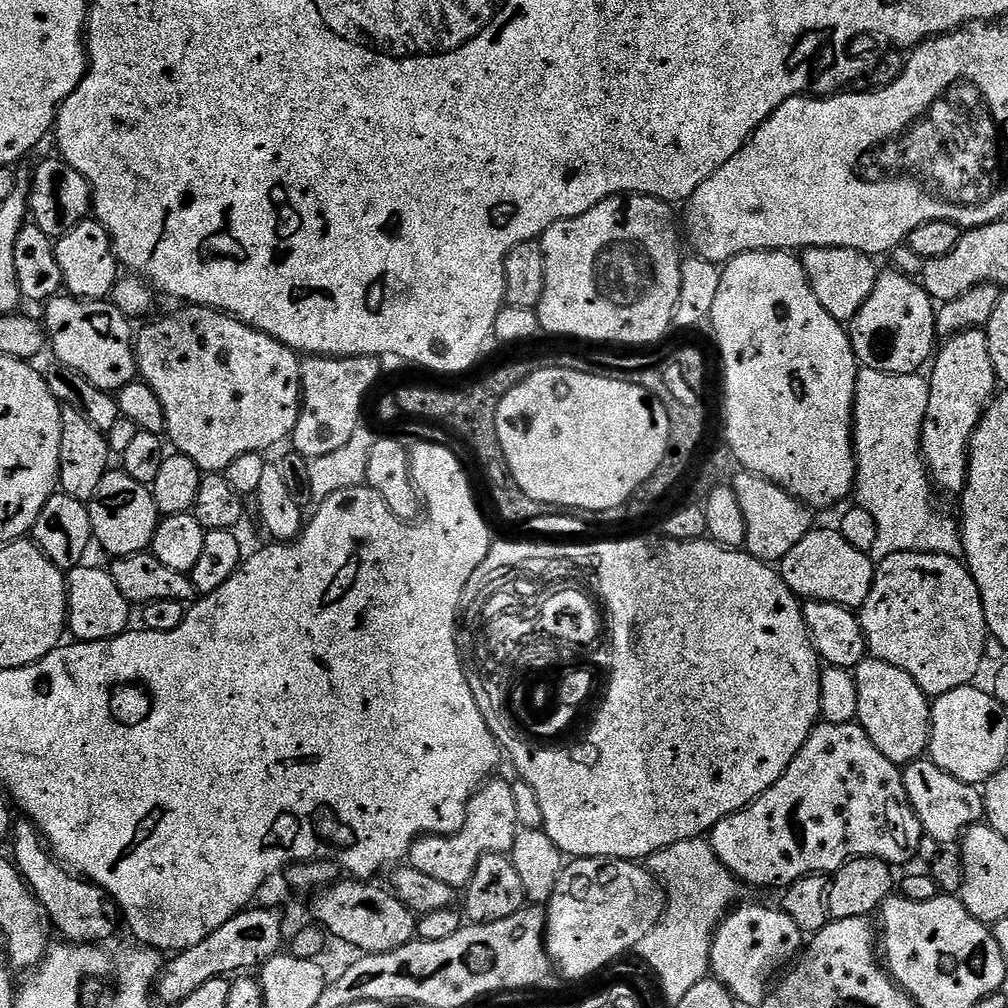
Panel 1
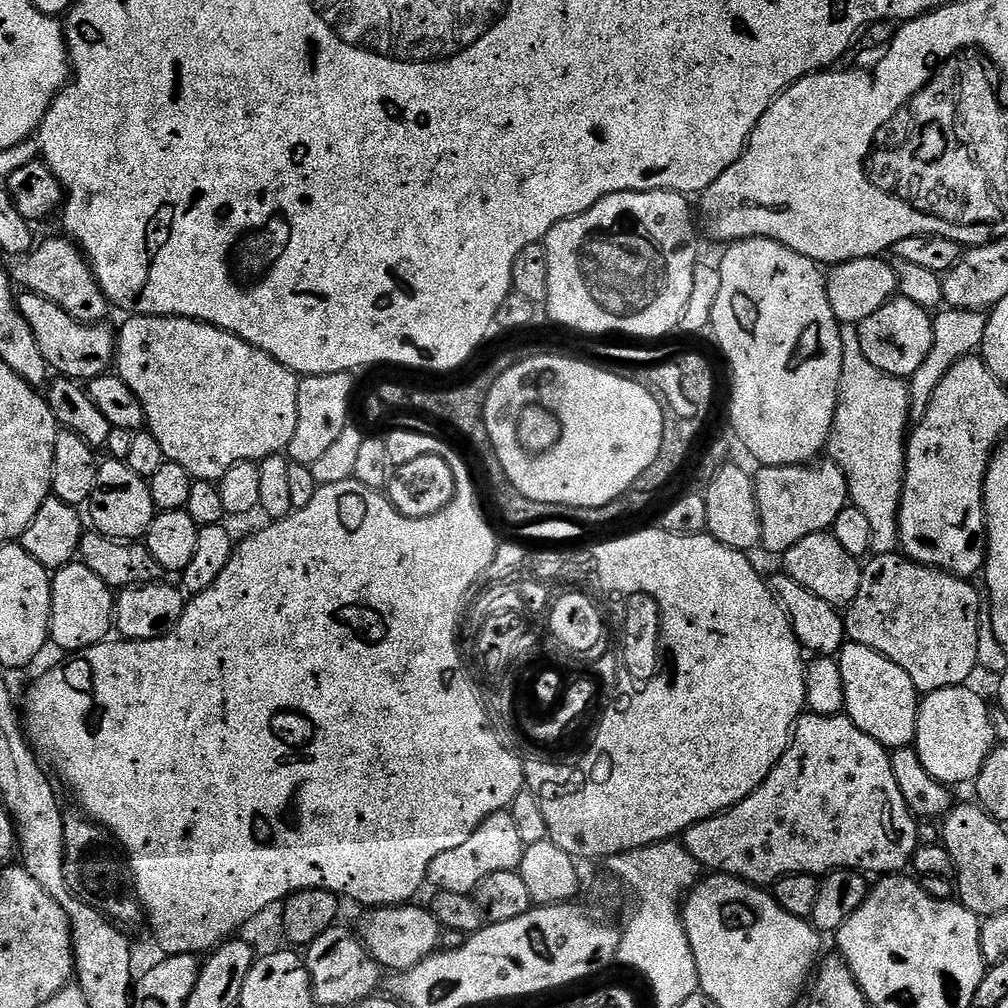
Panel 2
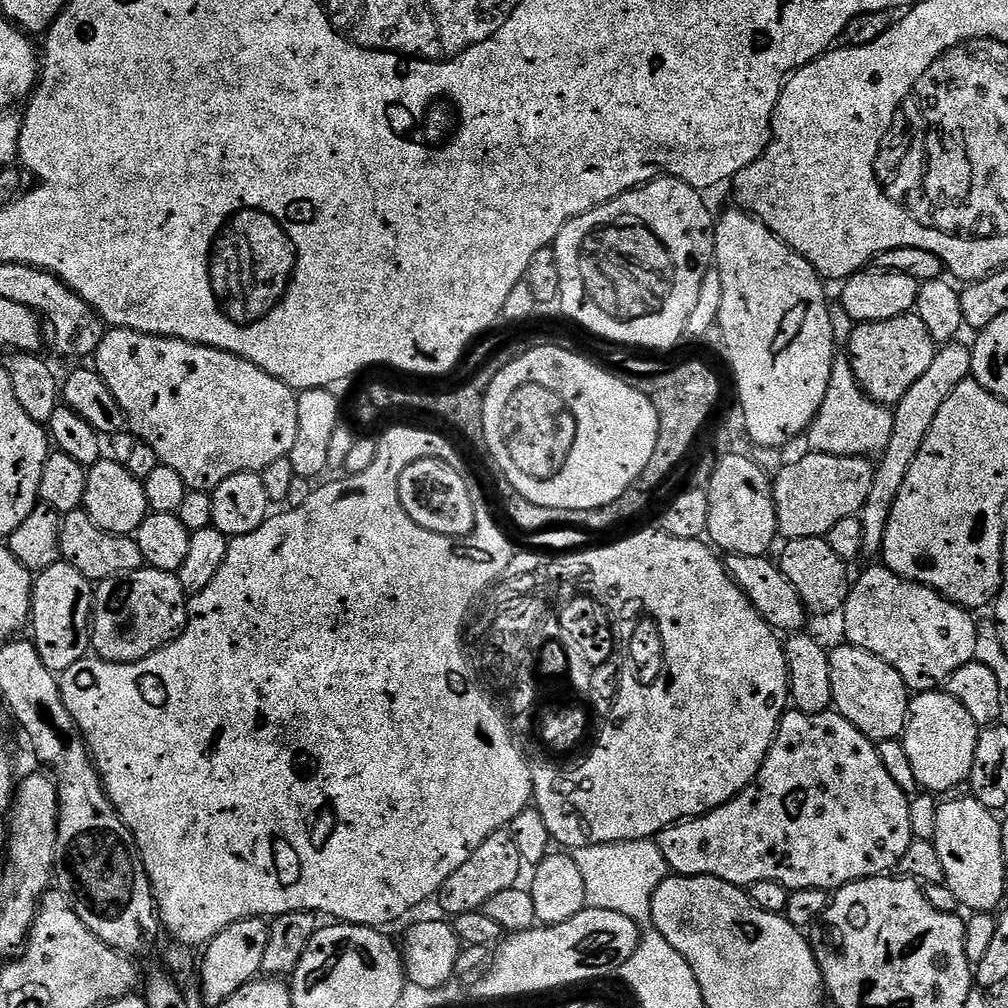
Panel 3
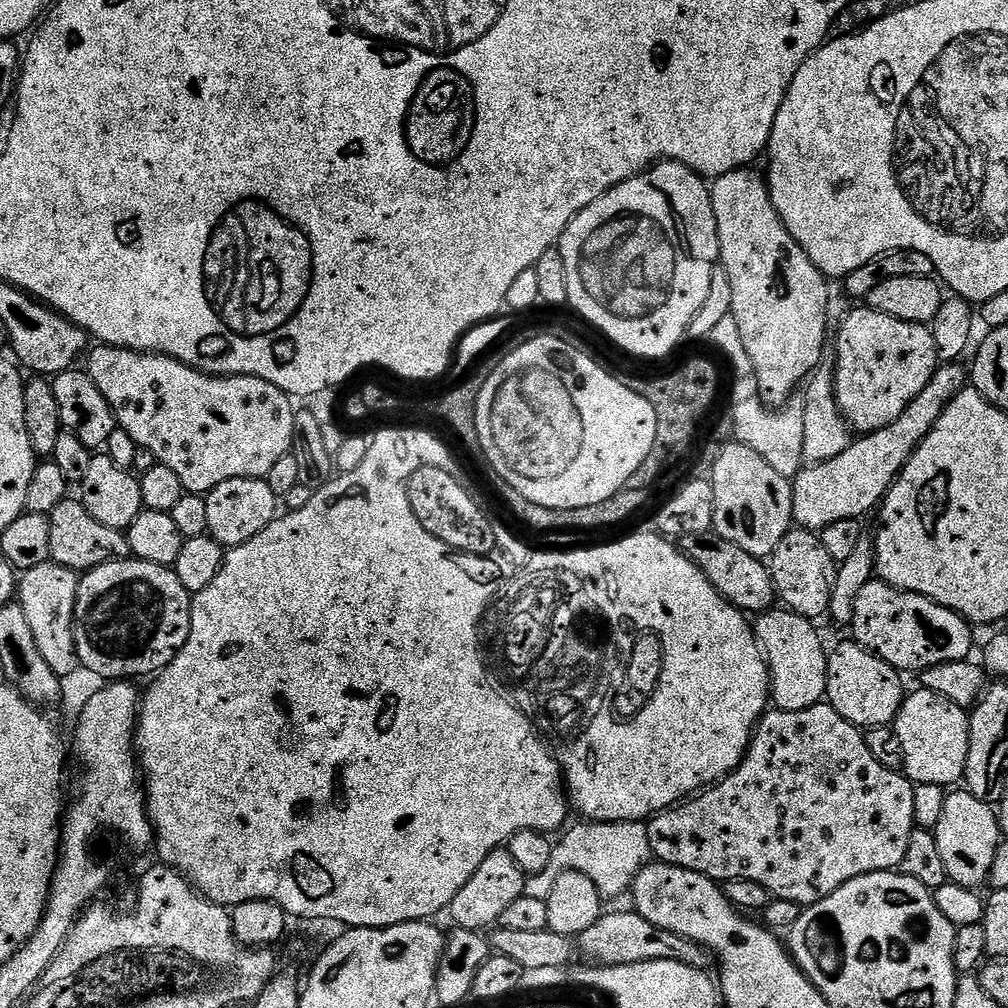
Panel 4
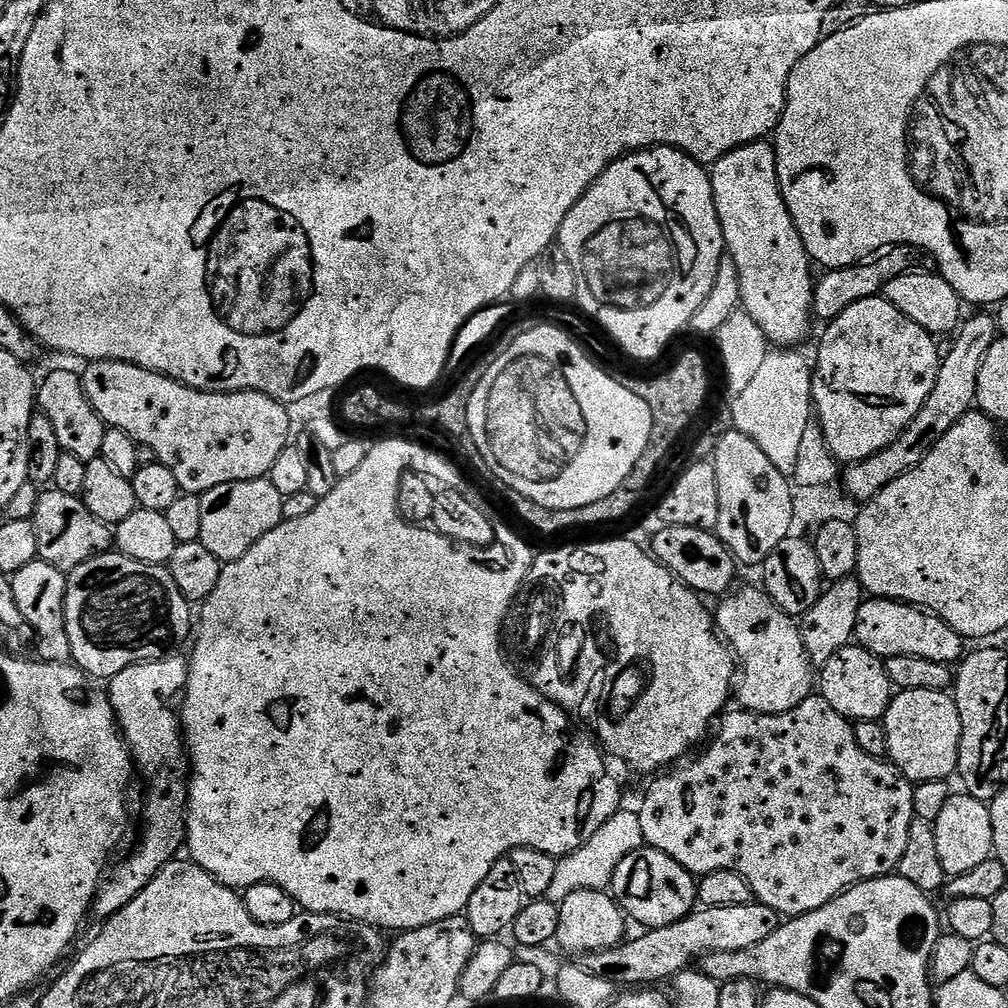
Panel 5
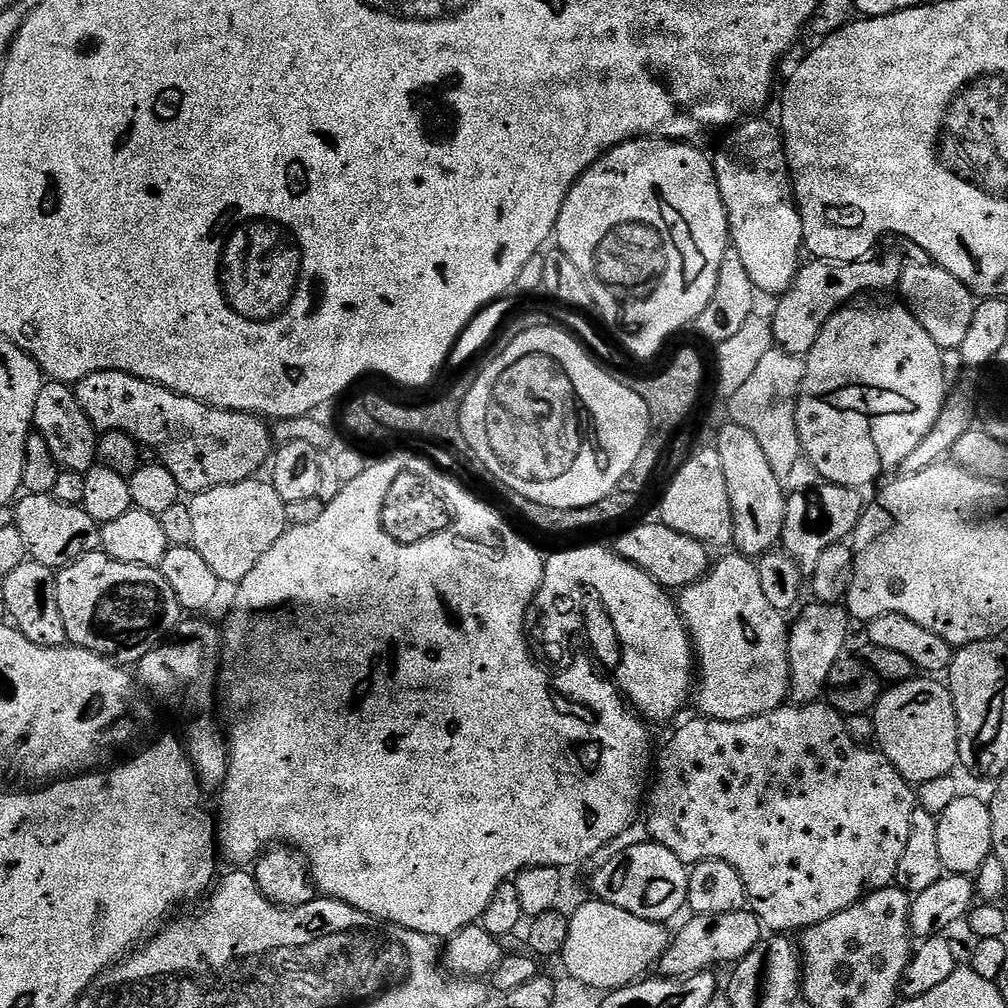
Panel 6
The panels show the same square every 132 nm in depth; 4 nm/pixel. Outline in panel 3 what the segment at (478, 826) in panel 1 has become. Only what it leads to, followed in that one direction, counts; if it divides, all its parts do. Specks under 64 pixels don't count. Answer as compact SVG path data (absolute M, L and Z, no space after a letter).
M501 830L490 834L490 838L486 838L486 842L482 842L482 846L474 850L474 854L470 854L467 862L458 866L458 870L454 870L450 878L446 878L438 893L441 910L449 912L444 914L452 918L458 914L481 911L486 906L486 902L494 898L494 894L498 894L501 890L515 888L521 883L520 868L524 867L525 862L518 854L518 846L514 842L511 831Z

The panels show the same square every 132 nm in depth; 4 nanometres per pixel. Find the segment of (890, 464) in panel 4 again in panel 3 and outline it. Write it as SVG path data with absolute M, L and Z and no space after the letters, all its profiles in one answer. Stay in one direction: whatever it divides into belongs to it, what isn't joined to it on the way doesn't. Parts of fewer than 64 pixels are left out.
M809 451L807 455L793 464L785 463L774 476L772 493L776 503L776 526L785 541L811 536L827 537L828 532L840 519L855 516L863 510L866 498L870 498L870 489L876 481L877 465L869 457L835 456L814 451Z

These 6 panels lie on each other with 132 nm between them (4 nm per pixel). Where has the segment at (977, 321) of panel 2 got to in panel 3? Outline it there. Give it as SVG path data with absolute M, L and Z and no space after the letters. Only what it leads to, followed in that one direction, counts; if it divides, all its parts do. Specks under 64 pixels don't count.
M951 342L937 351L934 362L930 362L926 374L910 386L910 390L894 405L892 417L894 430L890 433L888 448L879 457L876 470L876 481L870 489L870 498L866 498L864 508L858 517L862 526L863 555L881 555L886 526L890 522L890 510L894 510L894 502L898 498L898 490L902 490L902 482L906 482L906 474L910 474L910 466L914 466L914 458L918 458L918 450L922 450L922 442L926 442L926 434L930 434L930 426L934 426L934 418L938 418L938 410L942 410L942 402L954 394L954 386L958 386L972 374L972 349L966 343Z

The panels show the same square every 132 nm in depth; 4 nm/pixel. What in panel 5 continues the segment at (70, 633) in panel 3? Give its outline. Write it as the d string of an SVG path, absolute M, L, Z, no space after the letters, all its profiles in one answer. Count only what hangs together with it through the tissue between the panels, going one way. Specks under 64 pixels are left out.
M38 558L30 562L30 566L22 566L22 570L18 570L11 578L14 586L14 602L18 602L22 618L26 618L26 622L32 627L35 655L49 664L69 663L72 651L64 617L64 603L68 589L66 573Z

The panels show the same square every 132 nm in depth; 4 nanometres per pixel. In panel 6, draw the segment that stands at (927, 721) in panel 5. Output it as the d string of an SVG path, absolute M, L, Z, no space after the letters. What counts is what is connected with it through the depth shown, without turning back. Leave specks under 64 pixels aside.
M913 678L893 684L876 701L874 719L876 721L876 739L879 751L902 774L902 778L913 786L922 782L931 782L934 778L950 776L954 766L960 763L958 750L958 718L954 710L952 696L948 692L947 683L940 684L936 678Z

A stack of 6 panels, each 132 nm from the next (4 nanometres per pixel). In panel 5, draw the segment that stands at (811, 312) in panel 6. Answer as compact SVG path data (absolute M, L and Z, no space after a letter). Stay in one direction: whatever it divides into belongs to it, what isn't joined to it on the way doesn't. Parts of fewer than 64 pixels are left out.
M898 244L863 260L861 264L825 271L824 277L821 280L819 277L815 281L812 293L812 311L815 319L817 321L824 320L823 322L836 320L838 314L842 314L842 310L854 306L854 302L862 302L871 296L881 295L885 286L894 282L894 278L898 278L907 272L917 271L923 265L920 264L923 260L926 260L926 256L920 249L909 244Z

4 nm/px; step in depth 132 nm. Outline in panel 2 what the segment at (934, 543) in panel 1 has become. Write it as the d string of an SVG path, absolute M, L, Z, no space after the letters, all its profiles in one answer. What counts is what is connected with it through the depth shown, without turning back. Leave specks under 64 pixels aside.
M843 325L840 337L842 378L826 452L832 455L829 456L831 463L840 467L848 479L850 504L862 510L870 522L871 551L876 554L896 552L900 543L900 499L904 489L904 458L912 411L908 384L901 377L878 370L878 366L862 354L857 325Z

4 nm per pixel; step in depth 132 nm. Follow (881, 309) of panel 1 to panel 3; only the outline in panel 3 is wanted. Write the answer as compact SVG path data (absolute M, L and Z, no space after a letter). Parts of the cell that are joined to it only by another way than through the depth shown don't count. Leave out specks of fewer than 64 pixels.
M917 314L890 318L882 322L856 324L846 345L852 369L868 397L885 406L894 406L926 374L930 362L938 351L937 342L931 337L926 324Z

